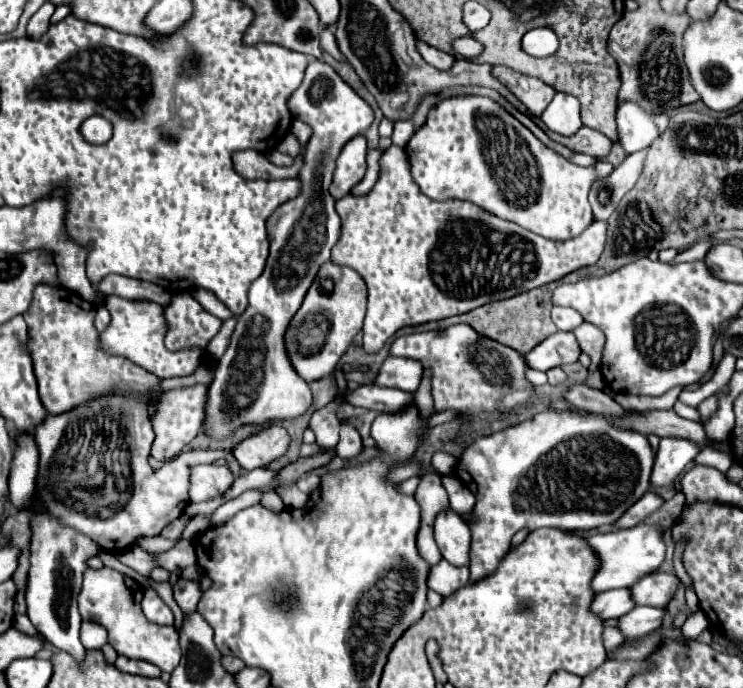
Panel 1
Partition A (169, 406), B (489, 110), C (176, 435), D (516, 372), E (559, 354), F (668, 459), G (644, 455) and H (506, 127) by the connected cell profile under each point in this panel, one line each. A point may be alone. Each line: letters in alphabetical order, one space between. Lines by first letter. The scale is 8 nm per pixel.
A C
B H
D
E
F
G

